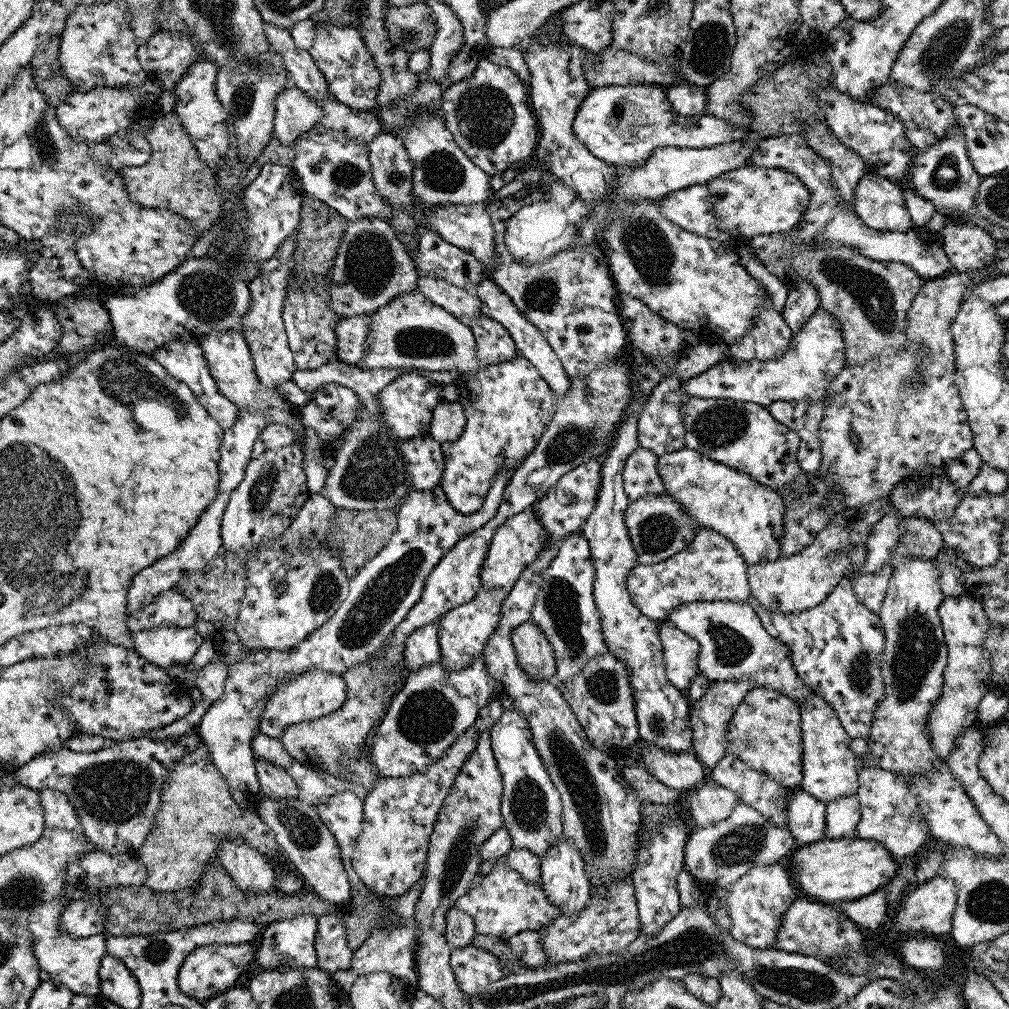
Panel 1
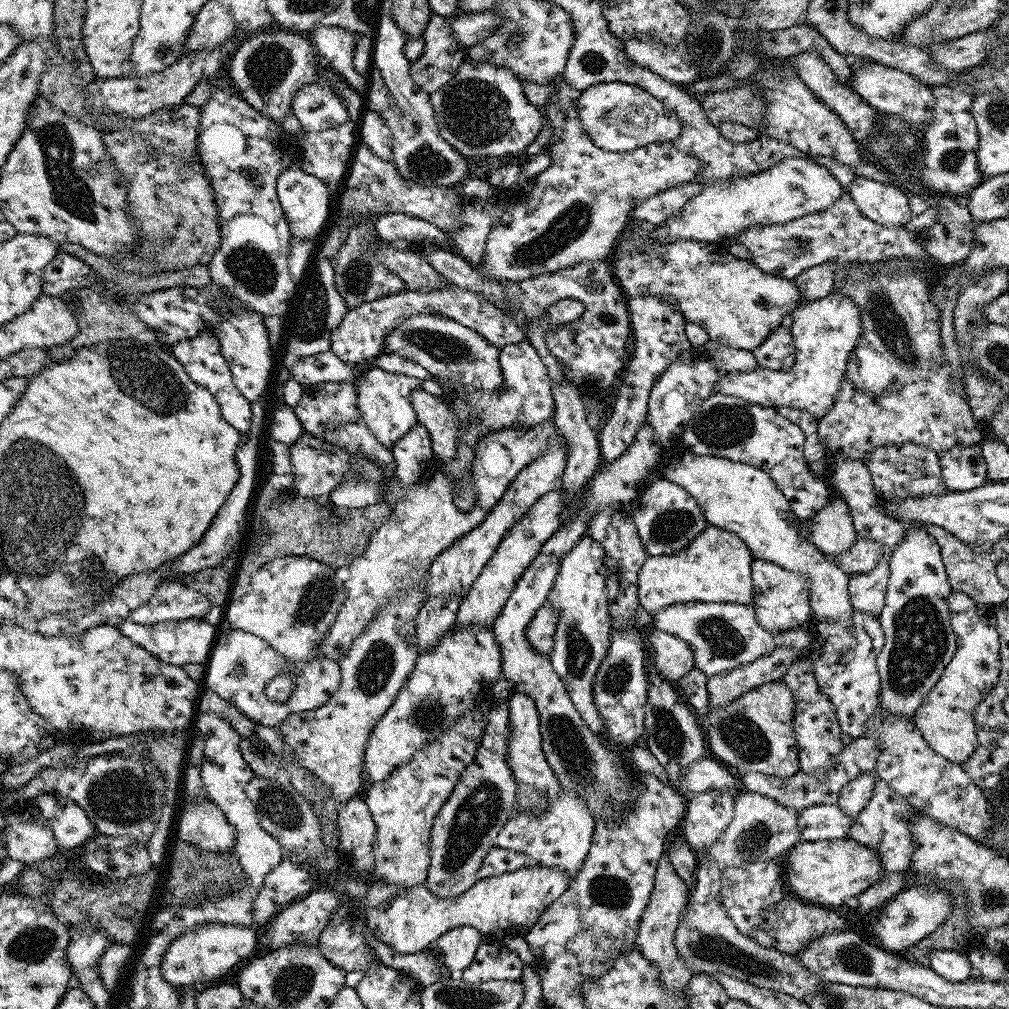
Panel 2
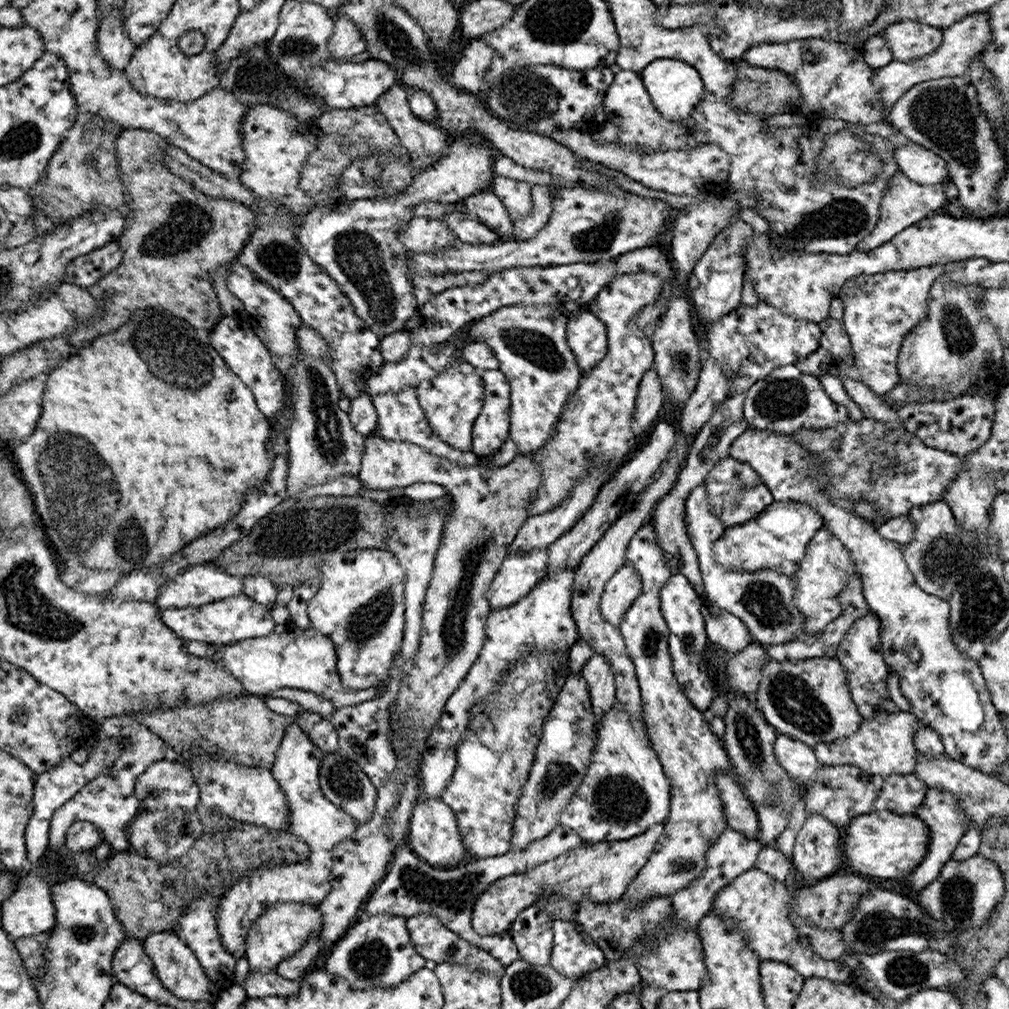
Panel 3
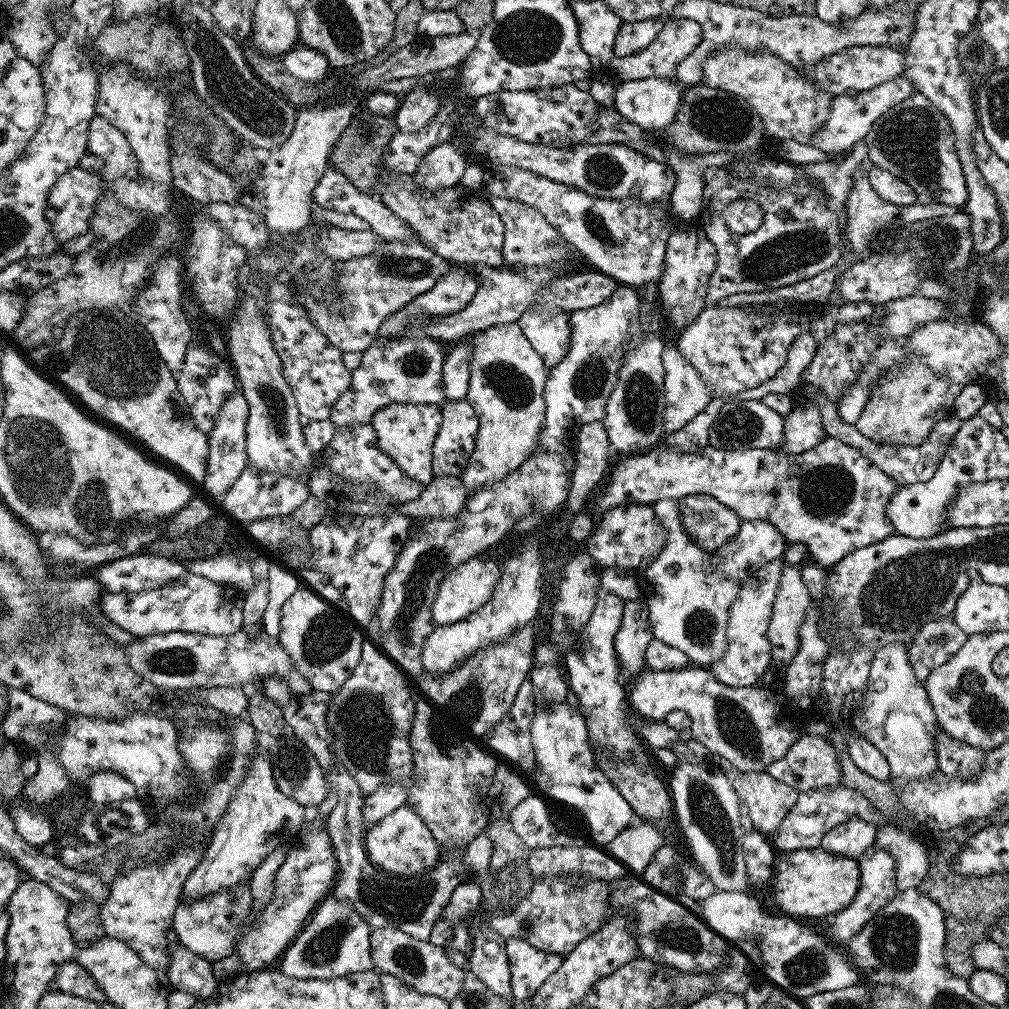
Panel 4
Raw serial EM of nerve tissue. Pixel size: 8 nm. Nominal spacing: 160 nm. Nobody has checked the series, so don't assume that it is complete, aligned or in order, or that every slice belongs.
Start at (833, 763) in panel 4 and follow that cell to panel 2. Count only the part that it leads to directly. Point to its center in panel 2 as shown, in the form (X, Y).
(861, 757)

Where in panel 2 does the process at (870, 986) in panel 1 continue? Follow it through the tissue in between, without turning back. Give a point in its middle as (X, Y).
(837, 1005)

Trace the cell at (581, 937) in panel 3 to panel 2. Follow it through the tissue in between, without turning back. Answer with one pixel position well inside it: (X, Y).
(493, 963)

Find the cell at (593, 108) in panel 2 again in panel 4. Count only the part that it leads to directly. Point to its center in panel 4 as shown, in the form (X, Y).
(654, 102)

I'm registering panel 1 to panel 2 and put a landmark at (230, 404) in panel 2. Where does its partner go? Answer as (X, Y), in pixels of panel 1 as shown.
(212, 399)

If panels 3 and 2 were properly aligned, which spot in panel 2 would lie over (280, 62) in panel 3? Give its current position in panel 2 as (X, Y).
(257, 75)

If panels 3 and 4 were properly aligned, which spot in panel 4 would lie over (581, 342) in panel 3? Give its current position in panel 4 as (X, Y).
(535, 365)

